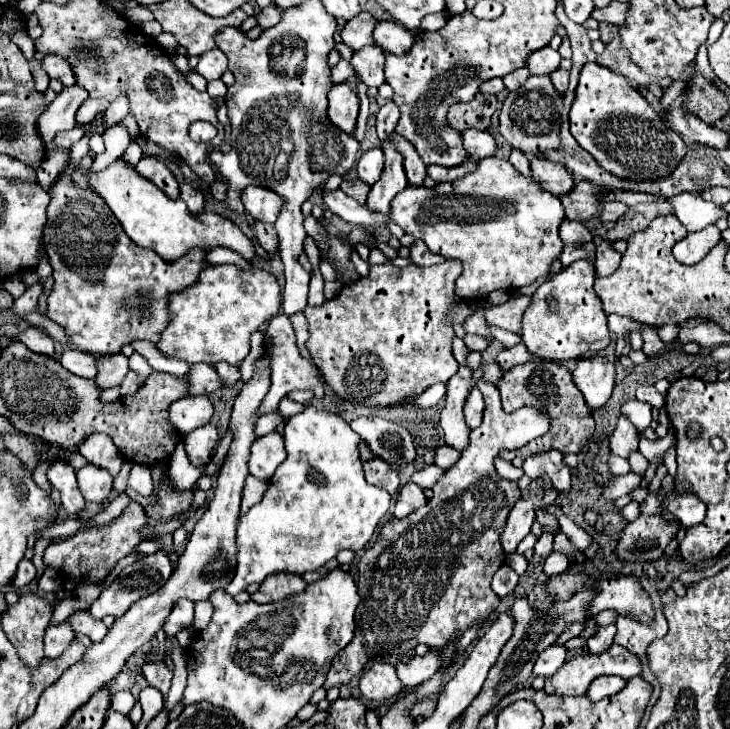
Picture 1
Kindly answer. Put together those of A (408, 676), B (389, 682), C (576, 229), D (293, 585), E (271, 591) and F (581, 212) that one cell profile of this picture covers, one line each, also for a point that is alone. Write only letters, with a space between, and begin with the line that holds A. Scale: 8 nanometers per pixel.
A
B
C
D E
F

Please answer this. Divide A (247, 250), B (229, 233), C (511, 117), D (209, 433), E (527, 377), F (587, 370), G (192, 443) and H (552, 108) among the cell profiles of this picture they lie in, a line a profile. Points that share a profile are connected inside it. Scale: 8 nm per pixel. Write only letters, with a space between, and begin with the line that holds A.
A B
C H
D G
E
F

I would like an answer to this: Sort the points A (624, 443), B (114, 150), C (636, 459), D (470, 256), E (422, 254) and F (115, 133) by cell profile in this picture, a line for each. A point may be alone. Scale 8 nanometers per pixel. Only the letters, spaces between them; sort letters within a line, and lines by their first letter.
A
B F
C
D
E

